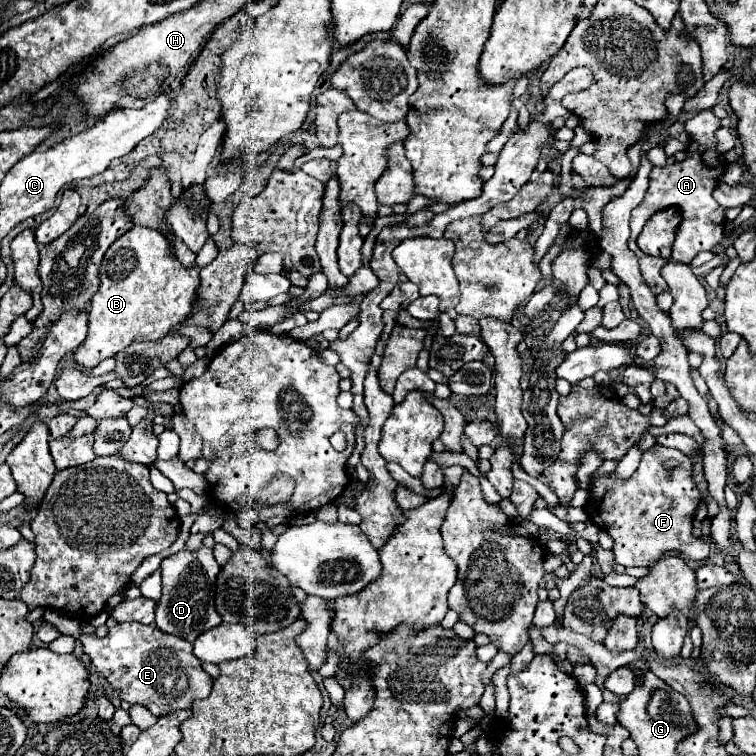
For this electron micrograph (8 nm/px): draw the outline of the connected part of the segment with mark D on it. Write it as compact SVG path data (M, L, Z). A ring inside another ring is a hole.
M203 547L193 553L189 549L183 549L163 559L161 571L163 571L163 597L157 603L155 611L155 625L161 631L183 637L193 643L201 633L221 623L221 617L215 611L215 581L221 567L217 565L211 549Z

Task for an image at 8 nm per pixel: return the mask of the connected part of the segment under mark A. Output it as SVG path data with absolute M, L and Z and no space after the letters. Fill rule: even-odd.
M701 111L685 123L685 129L691 135L687 159L681 163L679 161L667 163L667 167L653 167L653 175L651 175L651 183L645 193L645 199L639 207L635 207L631 211L631 221L629 221L629 225L631 225L629 249L637 255L643 281L649 285L649 289L653 291L655 297L669 289L661 277L661 267L667 263L667 259L647 255L637 247L637 237L639 237L643 225L647 223L647 219L655 211L665 209L665 207L677 207L683 213L683 221L679 225L675 245L673 245L673 251L669 257L675 263L689 263L697 253L711 251L717 243L721 243L723 229L725 229L725 217L723 217L725 209L713 199L713 189L719 183L717 179L725 171L725 163L719 161L719 153L715 151L715 131L719 129L719 119L711 111Z

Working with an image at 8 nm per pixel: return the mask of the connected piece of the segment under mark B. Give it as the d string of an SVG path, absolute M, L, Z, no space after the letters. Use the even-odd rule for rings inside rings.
M135 225L107 249L99 267L101 285L95 297L91 297L89 335L83 345L71 353L71 359L79 367L93 369L135 341L157 341L193 311L199 267L183 267L167 247L169 243L159 231Z

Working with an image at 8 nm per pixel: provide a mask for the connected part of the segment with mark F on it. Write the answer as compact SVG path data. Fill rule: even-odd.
M653 445L649 451L643 453L641 465L639 469L633 473L631 479L621 481L615 475L597 475L593 477L591 483L591 499L587 503L587 509L591 513L591 521L605 533L609 533L615 541L613 553L615 553L615 561L623 567L651 567L665 551L677 551L687 559L693 561L705 561L709 557L709 545L703 539L693 537L691 527L693 527L693 517L695 511L701 503L699 497L699 489L695 487L693 479L691 479L691 459L687 455L683 455L677 449L669 449L663 445ZM667 459L677 459L679 465L677 469L673 469L673 473L669 473L665 469L665 461Z

